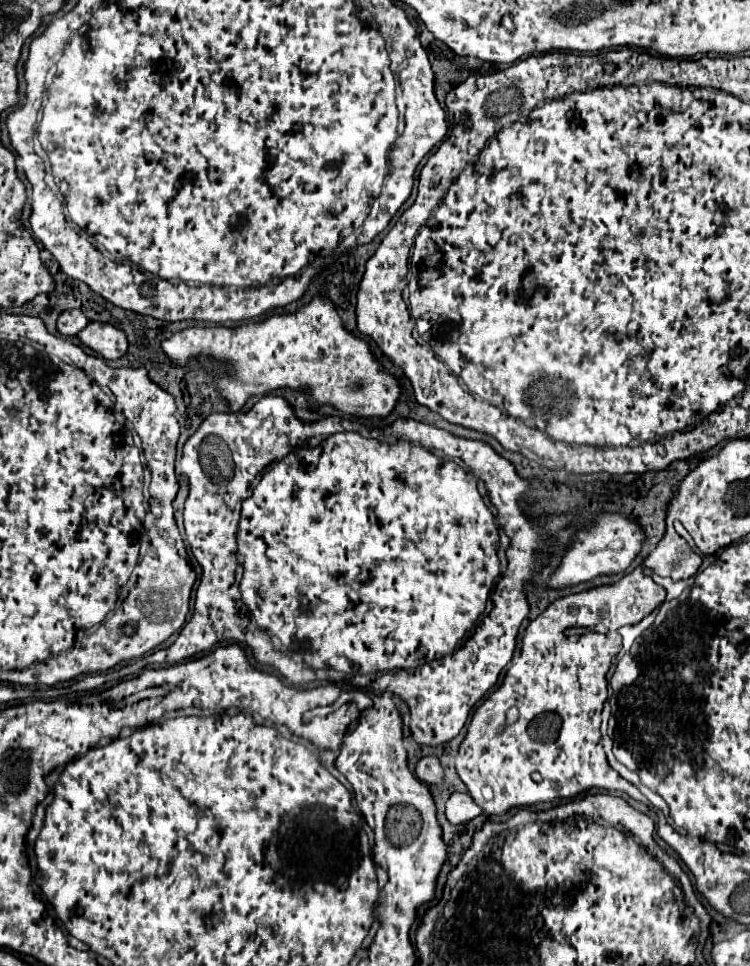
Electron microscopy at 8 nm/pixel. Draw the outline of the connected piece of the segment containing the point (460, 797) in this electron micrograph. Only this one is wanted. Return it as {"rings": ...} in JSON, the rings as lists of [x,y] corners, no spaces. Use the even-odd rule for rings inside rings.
{"rings":[[[453,792],[451,798],[447,800],[447,820],[451,824],[465,824],[469,820],[473,820],[475,816],[479,816],[483,810],[473,802],[473,798],[469,794],[463,792]]]}

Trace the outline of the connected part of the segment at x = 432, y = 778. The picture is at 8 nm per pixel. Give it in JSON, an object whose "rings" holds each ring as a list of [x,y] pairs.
{"rings":[[[425,756],[417,762],[415,774],[419,780],[427,782],[427,784],[443,784],[443,768],[439,764],[439,758],[435,756]]]}

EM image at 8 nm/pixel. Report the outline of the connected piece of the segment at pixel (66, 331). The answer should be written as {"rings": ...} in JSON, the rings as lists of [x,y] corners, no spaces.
{"rings":[[[67,310],[57,320],[57,332],[63,336],[75,336],[87,324],[89,324],[89,320],[85,318],[85,314],[81,310]]]}

